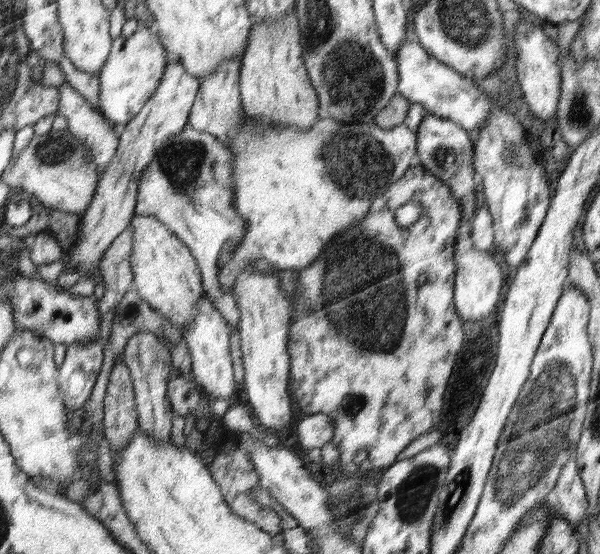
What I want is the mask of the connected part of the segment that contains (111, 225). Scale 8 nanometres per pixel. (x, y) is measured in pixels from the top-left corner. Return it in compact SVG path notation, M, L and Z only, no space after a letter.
M169 55L169 59L166 61L166 72L162 76L158 90L144 104L143 110L121 128L122 135L116 158L109 164L107 172L100 177L93 201L81 216L80 232L78 230L76 242L72 244L68 252L64 253L55 236L47 234L45 230L41 231L37 234L35 244L30 252L30 258L34 265L38 267L53 264L56 260L63 258L66 260L63 262L63 271L84 272L88 278L94 280L95 284L98 282L98 277L103 278L100 260L104 258L105 251L111 246L113 240L130 225L129 222L132 222L141 173L153 161L161 145L165 144L165 140L169 140L169 137L181 133L185 129L188 124L188 116L192 112L192 104L195 102L199 90L200 81L196 79L196 76L191 76L188 73L178 57Z

